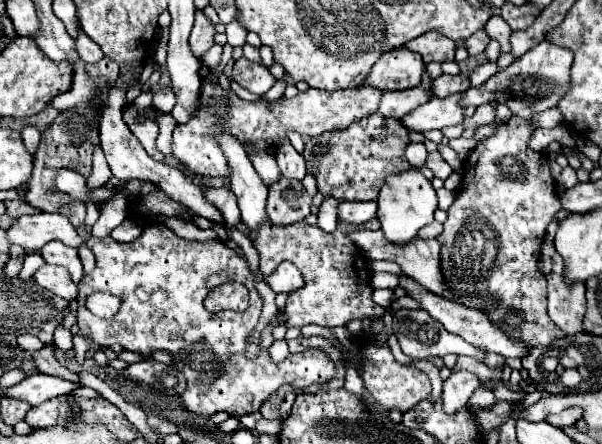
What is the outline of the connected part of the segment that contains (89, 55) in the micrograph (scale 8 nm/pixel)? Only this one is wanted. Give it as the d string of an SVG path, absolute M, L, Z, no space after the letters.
M84 32L78 34L76 48L78 48L78 54L82 56L82 60L86 60L88 64L98 64L104 58L104 52L100 50L100 46L96 42L92 42Z

